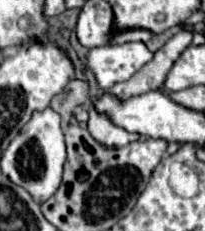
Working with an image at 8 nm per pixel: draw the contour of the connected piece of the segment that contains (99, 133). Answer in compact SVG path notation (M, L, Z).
M89 109L87 127L92 137L105 139L105 141L101 141L103 145L113 145L115 147L115 143L127 143L127 141L139 139L139 135L127 132L125 129L119 129L118 126L113 125L113 121L107 115L103 115L95 109Z

